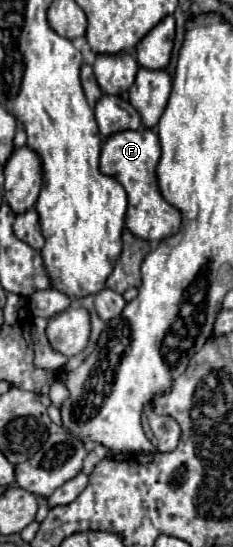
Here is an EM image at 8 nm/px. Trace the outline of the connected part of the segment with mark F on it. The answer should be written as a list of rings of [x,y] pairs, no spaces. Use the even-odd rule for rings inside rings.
[[[139,128],[139,130],[121,130],[111,134],[103,148],[101,148],[101,172],[117,178],[125,192],[127,192],[127,214],[125,224],[127,228],[143,240],[159,242],[163,238],[169,238],[179,232],[181,226],[181,214],[175,206],[171,206],[159,192],[155,166],[161,156],[161,146],[155,136],[155,130],[151,128]]]

